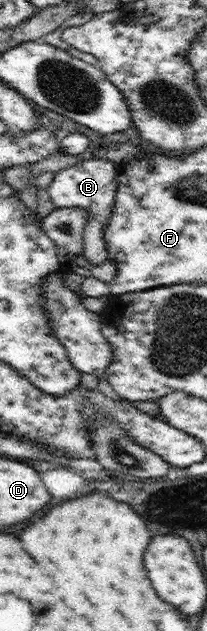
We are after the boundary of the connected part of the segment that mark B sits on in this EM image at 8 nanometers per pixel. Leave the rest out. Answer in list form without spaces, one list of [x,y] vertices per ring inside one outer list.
[[[104,156],[99,159],[79,161],[70,168],[55,173],[54,180],[46,188],[56,208],[77,207],[89,211],[89,222],[85,226],[84,255],[91,263],[99,264],[108,260],[108,252],[104,241],[104,227],[113,212],[117,192],[117,165]]]

